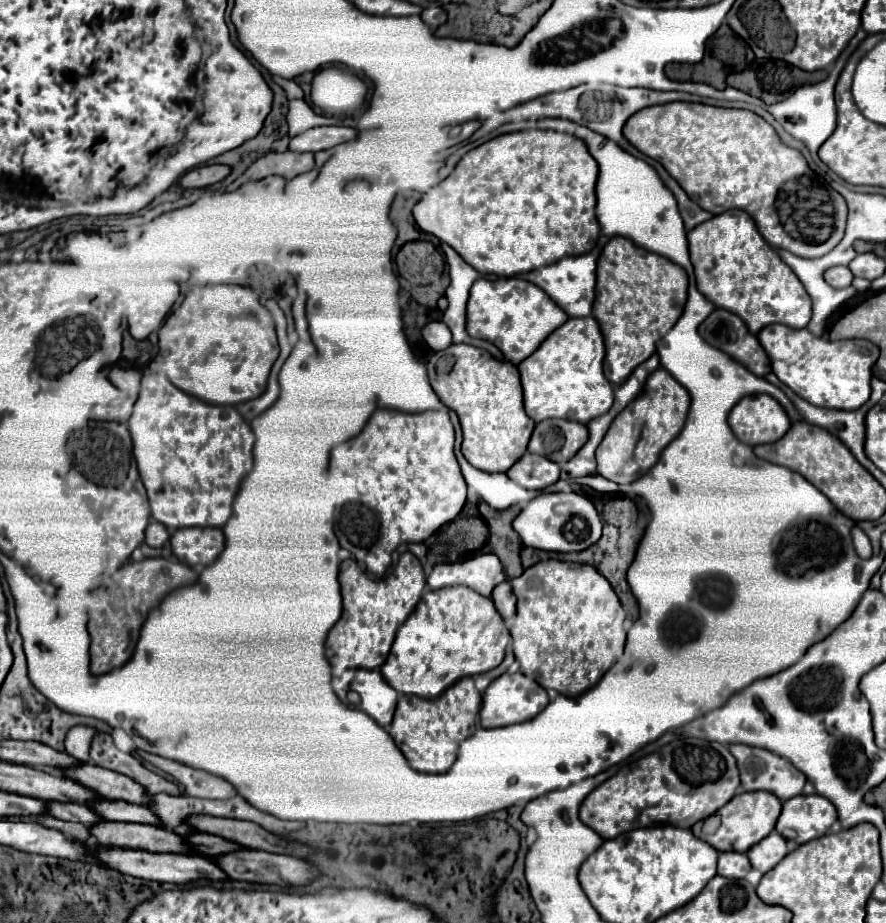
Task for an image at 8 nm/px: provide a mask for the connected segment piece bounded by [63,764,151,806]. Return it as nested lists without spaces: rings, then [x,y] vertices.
[[[79,764],[75,768],[65,770],[63,774],[91,790],[97,790],[97,794],[109,800],[123,800],[123,802],[139,804],[139,806],[151,804],[151,796],[147,794],[147,790],[143,790],[137,782],[133,782],[131,778],[125,778],[123,774],[103,770],[93,764]]]

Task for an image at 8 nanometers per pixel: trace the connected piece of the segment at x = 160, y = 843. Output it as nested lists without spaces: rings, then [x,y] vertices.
[[[101,822],[101,826],[91,826],[91,834],[101,846],[145,850],[155,854],[193,854],[193,848],[187,844],[185,838],[159,826]]]

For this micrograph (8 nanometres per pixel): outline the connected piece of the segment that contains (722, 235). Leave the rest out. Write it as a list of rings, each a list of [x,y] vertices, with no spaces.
[[[727,210],[719,216],[713,216],[711,220],[695,226],[689,234],[689,254],[691,264],[695,268],[695,282],[697,290],[715,306],[725,308],[747,324],[751,332],[759,332],[767,324],[785,324],[789,328],[805,328],[811,318],[811,300],[805,292],[799,278],[793,274],[793,270],[777,256],[773,248],[761,238],[761,234],[755,228],[753,218],[745,214],[743,210]]]

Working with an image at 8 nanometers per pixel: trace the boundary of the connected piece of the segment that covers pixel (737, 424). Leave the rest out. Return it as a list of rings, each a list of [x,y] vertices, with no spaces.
[[[769,394],[741,398],[731,414],[729,426],[737,440],[749,446],[777,442],[791,426],[783,406]]]

